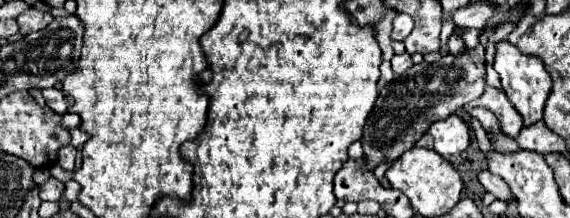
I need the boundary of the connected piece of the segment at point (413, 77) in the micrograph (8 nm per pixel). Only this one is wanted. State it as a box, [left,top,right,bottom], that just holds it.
[363,43,485,169]

